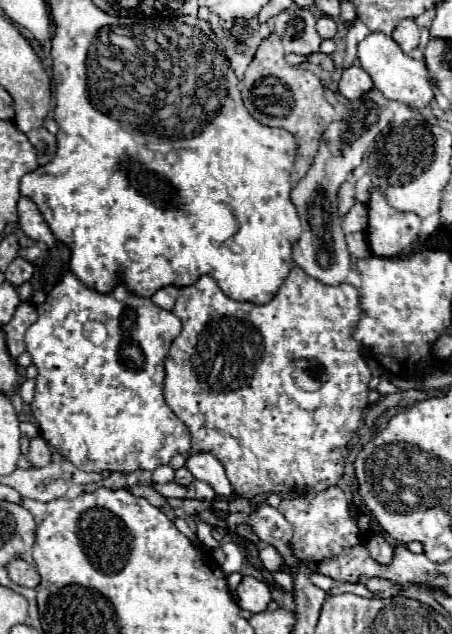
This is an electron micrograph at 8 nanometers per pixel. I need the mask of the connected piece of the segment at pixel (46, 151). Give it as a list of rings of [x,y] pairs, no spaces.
[[[38,127],[38,129],[30,131],[28,139],[38,153],[38,163],[40,165],[46,165],[54,159],[54,155],[56,155],[56,137],[52,133],[48,133],[46,127]]]

